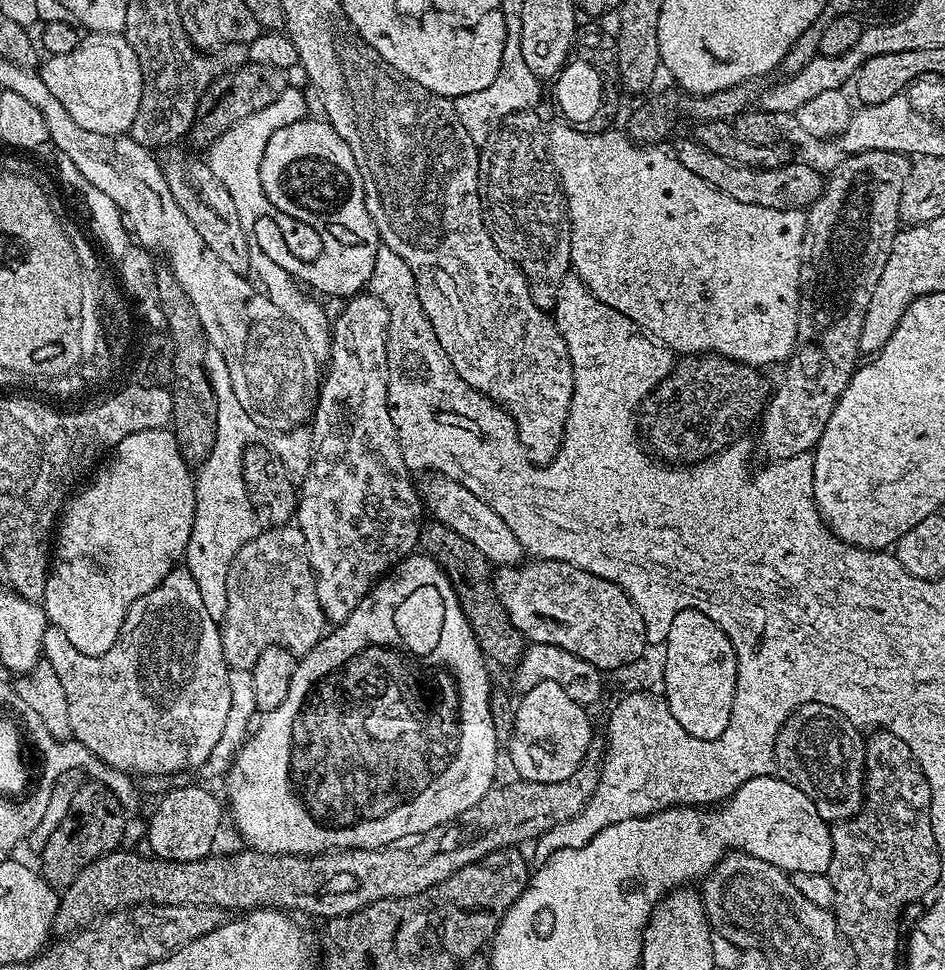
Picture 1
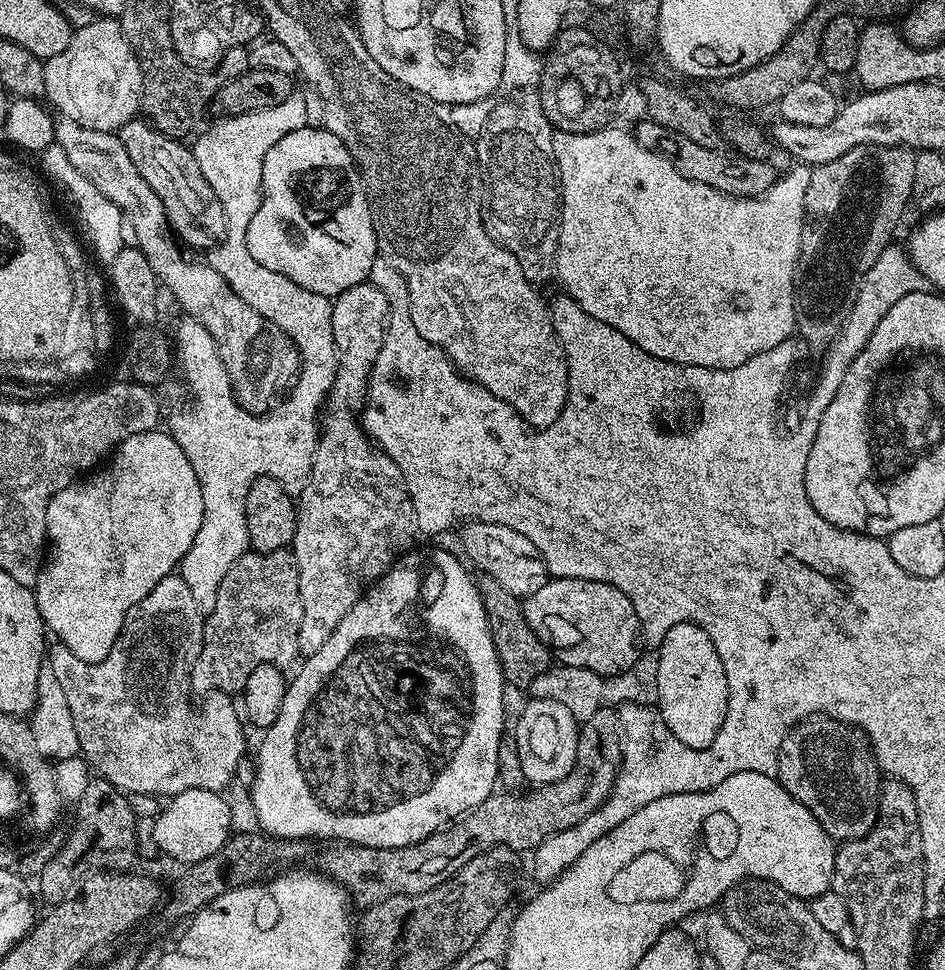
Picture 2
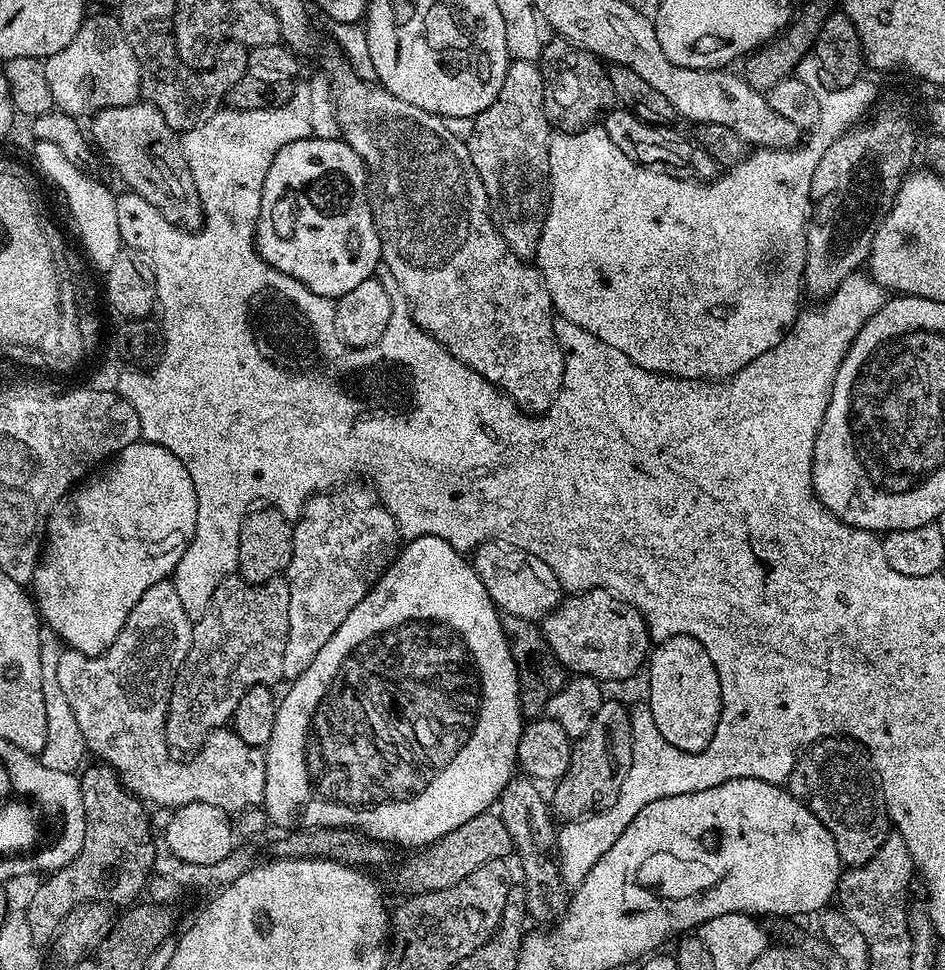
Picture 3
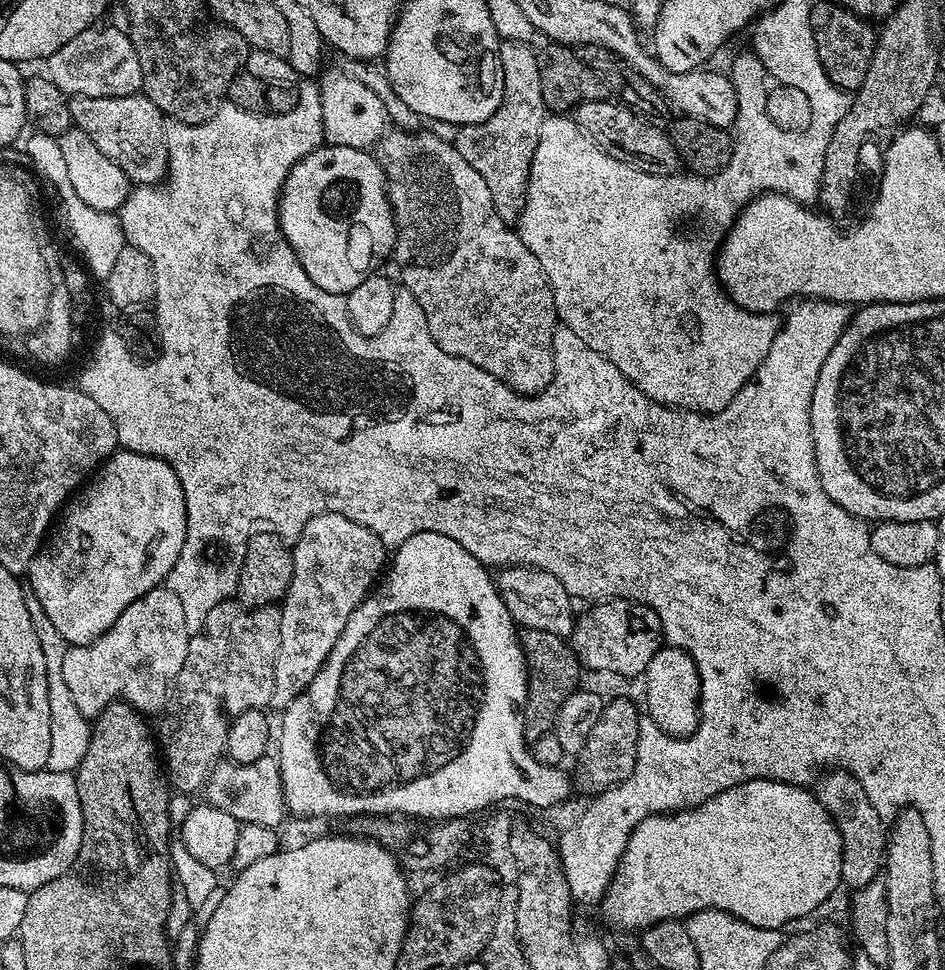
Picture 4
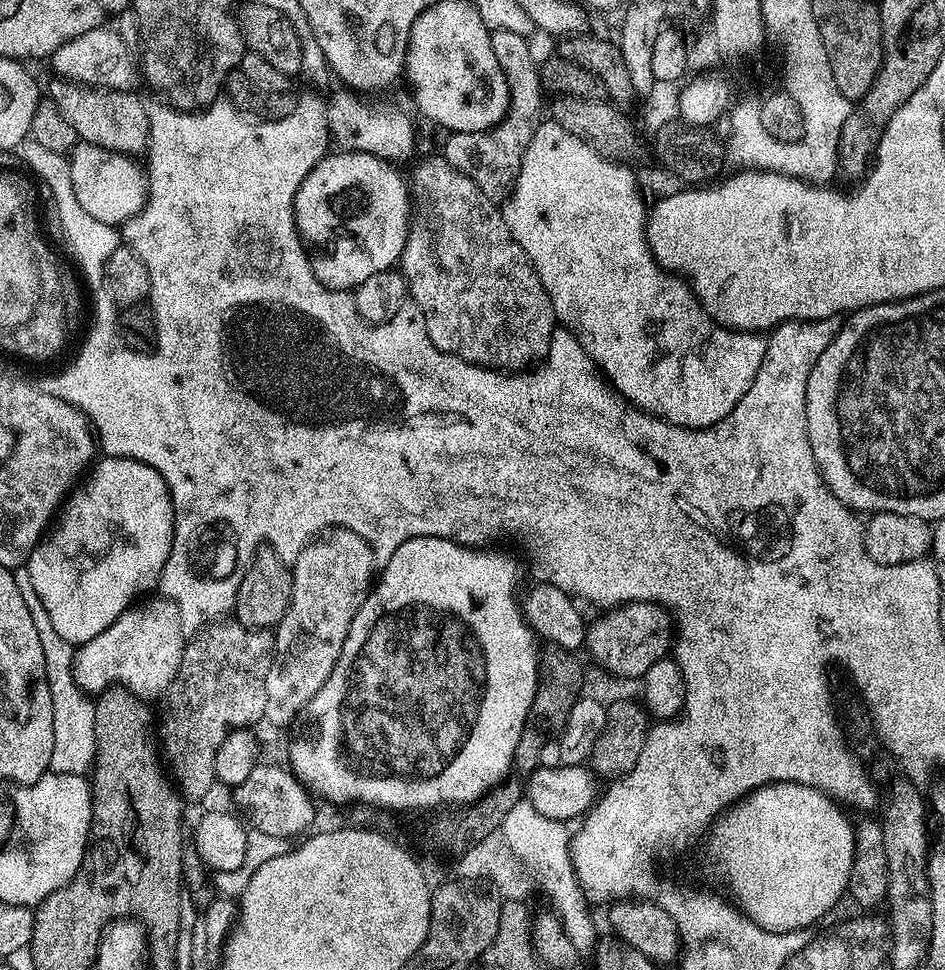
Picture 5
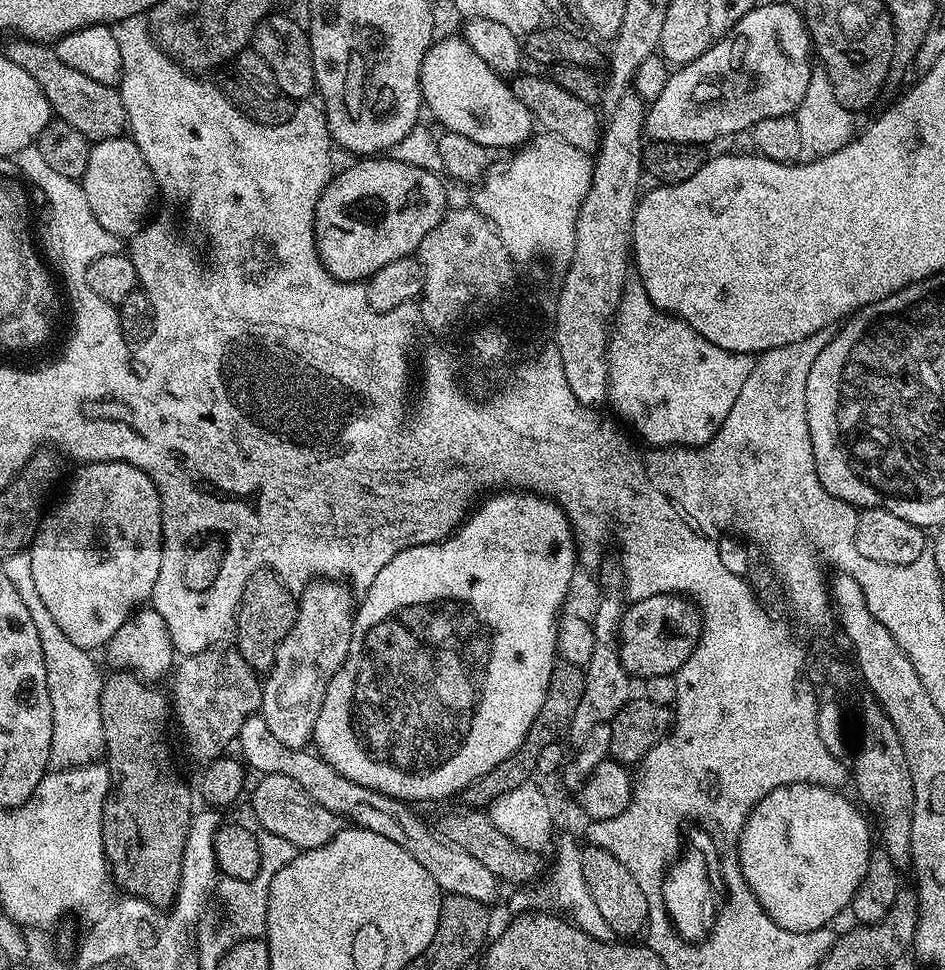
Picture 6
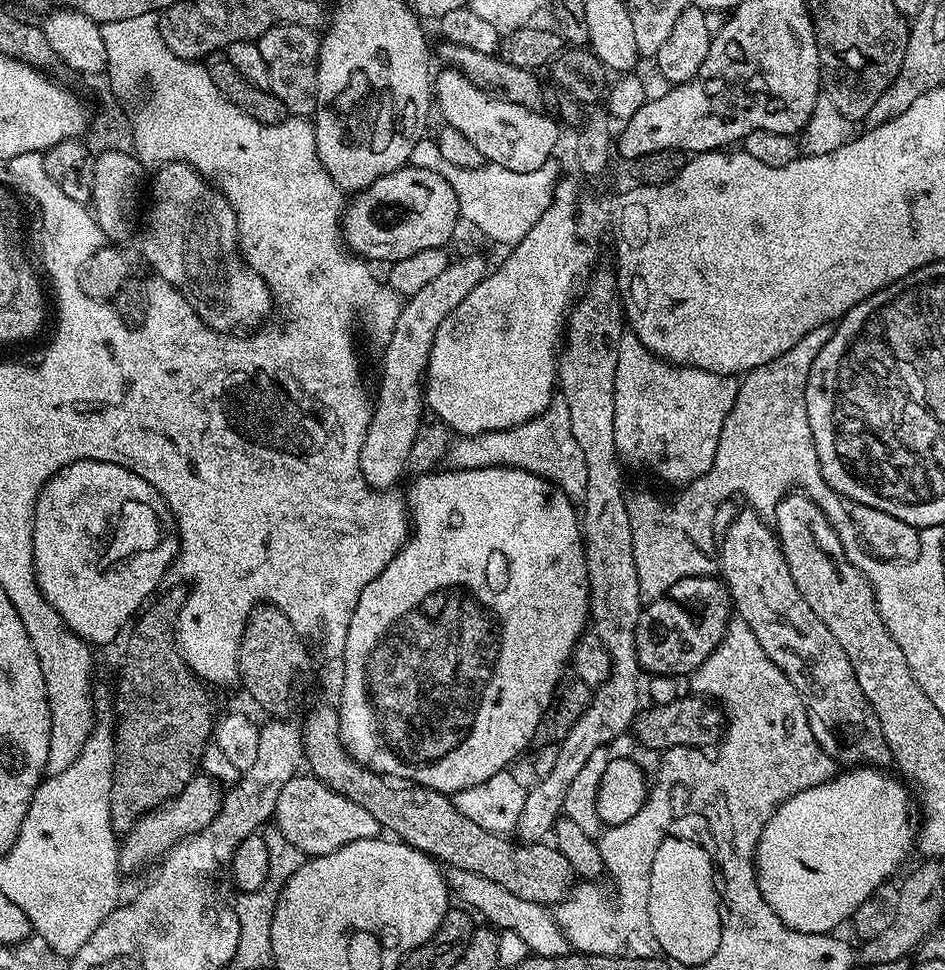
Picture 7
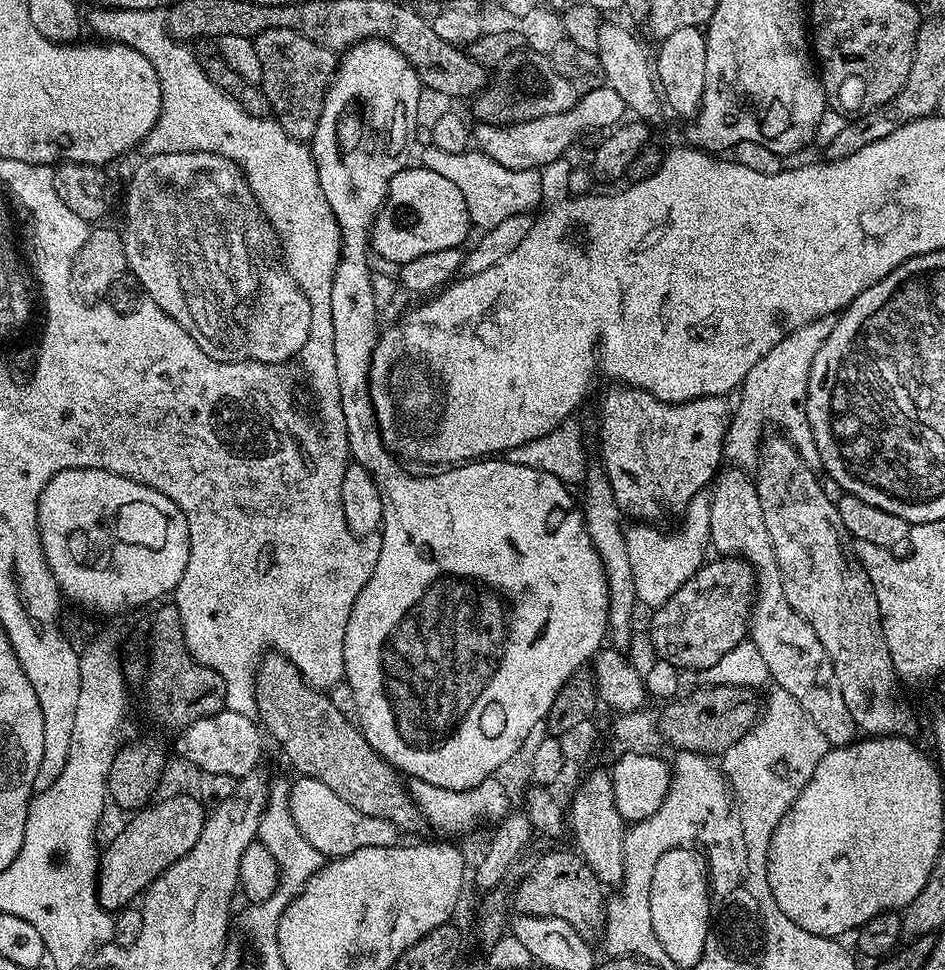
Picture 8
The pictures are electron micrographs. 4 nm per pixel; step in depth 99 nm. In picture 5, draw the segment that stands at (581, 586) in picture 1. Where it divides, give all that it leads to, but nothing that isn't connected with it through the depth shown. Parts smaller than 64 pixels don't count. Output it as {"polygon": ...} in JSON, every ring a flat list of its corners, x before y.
{"polygon":[[650,600,622,604,605,611,586,628,586,652,589,652,613,677,644,677,654,662,665,659,674,644,674,620,667,608]]}

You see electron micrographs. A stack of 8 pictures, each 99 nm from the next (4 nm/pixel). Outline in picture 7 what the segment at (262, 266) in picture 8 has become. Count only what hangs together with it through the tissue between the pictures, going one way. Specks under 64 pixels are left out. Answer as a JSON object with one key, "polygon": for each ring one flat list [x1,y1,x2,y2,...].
{"polygon":[[162,164,155,172,156,177,153,180,151,177,150,180,152,209,148,212,144,233,140,236,140,252,144,255,145,262,152,267,149,269,183,294,202,323,216,332,232,334,237,330,259,329,267,321,264,319,274,312,272,292,264,279,253,268,248,267,244,257,240,255,238,222,230,202,215,184,205,180,188,164]]}

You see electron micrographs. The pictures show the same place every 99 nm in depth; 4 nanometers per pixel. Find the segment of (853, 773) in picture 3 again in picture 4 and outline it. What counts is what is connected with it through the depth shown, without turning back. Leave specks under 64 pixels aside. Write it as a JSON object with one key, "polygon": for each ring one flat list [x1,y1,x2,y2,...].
{"polygon":[[832,770,819,777,814,794,830,814,842,838,842,870,840,878,848,890,864,888,881,875,886,851,886,822,874,810,858,777,843,770]]}

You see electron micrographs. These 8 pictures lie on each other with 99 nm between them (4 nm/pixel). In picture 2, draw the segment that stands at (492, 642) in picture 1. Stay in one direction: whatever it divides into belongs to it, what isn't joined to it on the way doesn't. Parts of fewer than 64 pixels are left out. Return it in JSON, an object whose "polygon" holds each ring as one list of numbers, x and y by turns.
{"polygon":[[481,575,478,580,482,606,486,610,486,622,490,638,494,638,494,650,500,659,500,665,504,671,505,681,516,688,531,689,534,678,547,672,553,663,554,657,548,647,530,630,530,622,526,622,524,605,521,597,510,594,510,590,504,589,494,578]]}

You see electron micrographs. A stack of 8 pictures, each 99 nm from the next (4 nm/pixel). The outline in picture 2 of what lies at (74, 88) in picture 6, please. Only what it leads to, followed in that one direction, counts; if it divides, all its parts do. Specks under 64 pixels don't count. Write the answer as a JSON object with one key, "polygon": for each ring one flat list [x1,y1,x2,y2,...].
{"polygon":[[144,118,126,122,118,135,122,146,126,146,126,154,130,154,134,166,138,166,138,174,142,174,150,190,158,194,164,213,168,215,171,231,185,245,188,243,192,248,211,249,224,235,224,207,210,182,206,182,191,147,187,143,184,145,177,137,162,134]]}

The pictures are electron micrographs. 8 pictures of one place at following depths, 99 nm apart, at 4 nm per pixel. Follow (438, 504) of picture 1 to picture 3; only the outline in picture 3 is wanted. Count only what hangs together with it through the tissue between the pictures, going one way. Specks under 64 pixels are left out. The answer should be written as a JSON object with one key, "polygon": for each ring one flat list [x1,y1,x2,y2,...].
{"polygon":[[488,540,471,553,470,563,476,569,478,578,482,578,486,594,490,594,490,598,504,616,539,621,560,604,562,589,554,570,537,566,527,552,513,544,504,540]]}

